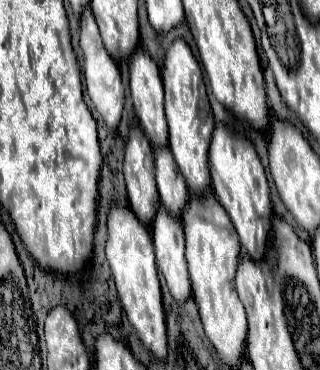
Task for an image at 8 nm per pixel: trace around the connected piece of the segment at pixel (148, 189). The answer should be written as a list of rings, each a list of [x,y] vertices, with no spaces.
[[[138,124],[130,128],[124,154],[124,180],[128,190],[128,204],[140,222],[148,224],[154,218],[158,204],[158,190],[154,180],[152,146]]]

